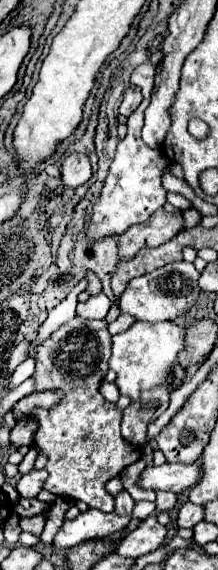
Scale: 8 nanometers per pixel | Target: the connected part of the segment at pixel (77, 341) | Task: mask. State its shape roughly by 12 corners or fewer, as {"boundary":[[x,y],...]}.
{"boundary":[[70,320],[38,346],[34,410],[44,488],[104,512],[142,452],[98,392],[106,320]]}

